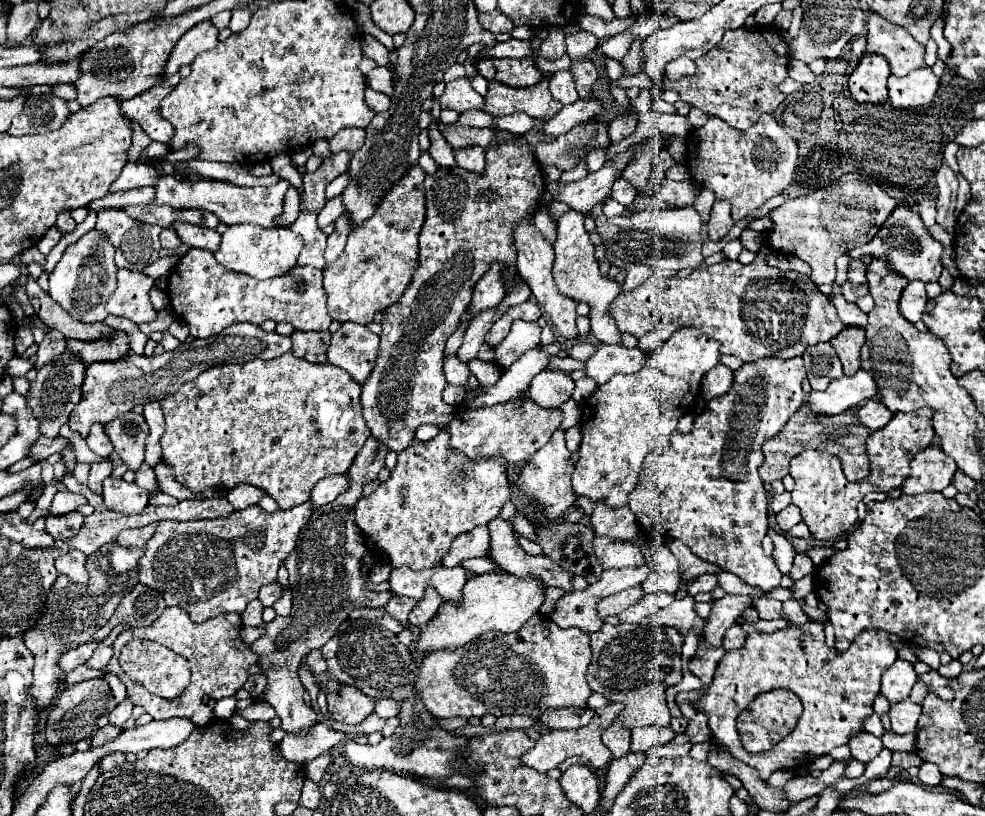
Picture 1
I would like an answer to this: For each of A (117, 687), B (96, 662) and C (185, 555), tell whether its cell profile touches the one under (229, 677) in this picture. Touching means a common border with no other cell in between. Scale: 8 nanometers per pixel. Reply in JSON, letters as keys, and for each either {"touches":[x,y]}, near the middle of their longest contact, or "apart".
{"A":{"touches":[121,681]},"B":{"touches":[110,657]},"C":{"touches":[205,620]}}

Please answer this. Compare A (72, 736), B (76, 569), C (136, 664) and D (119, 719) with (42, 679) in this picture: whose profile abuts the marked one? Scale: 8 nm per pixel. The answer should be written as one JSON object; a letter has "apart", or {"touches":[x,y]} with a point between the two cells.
{"A":{"touches":[54,698]},"B":{"touches":[86,571]},"C":"apart","D":"apart"}

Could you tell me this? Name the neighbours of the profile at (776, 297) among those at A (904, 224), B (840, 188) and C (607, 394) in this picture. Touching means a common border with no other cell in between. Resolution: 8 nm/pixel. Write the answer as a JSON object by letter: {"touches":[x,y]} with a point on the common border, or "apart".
{"A":"apart","B":{"touches":[813,281]},"C":{"touches":[702,332]}}

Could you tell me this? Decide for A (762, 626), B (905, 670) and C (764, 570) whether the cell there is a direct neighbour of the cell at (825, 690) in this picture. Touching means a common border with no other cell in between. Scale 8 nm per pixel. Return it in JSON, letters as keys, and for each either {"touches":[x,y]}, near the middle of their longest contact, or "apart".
{"A":{"touches":[770,632]},"B":{"touches":[883,672]},"C":"apart"}

